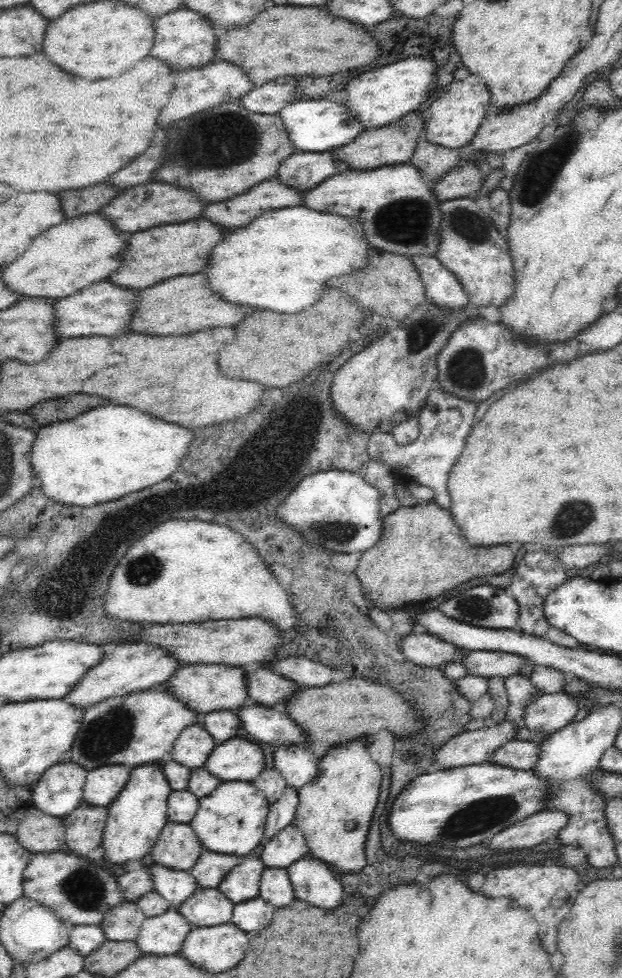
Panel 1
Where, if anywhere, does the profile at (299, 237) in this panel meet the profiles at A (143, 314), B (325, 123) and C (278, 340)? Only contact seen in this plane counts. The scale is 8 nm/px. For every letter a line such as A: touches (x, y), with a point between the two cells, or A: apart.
A: touches (222, 297)
B: apart
C: touches (289, 313)

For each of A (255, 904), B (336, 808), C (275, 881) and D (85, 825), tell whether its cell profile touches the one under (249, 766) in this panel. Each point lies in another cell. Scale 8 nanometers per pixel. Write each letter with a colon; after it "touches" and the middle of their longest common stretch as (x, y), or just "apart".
A: apart
B: apart
C: apart
D: apart

